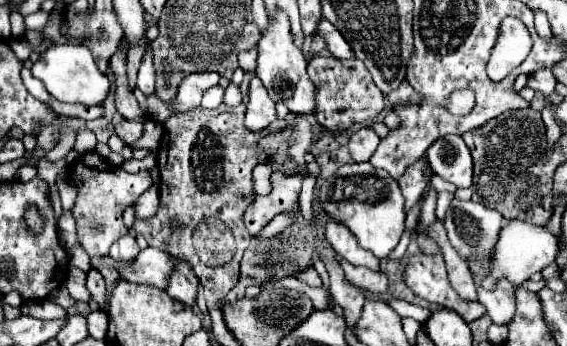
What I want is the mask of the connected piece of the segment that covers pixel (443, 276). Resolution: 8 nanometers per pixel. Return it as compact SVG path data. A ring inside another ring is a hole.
M418 253L410 257L404 269L406 285L422 299L454 309L466 323L480 319L486 309L480 301L464 301L450 285L444 259L440 255Z

